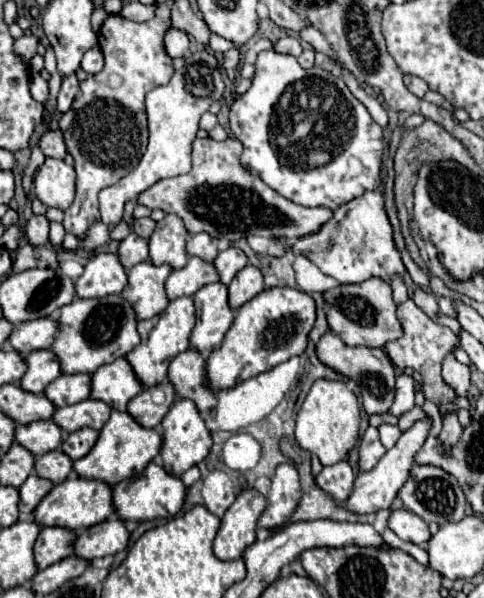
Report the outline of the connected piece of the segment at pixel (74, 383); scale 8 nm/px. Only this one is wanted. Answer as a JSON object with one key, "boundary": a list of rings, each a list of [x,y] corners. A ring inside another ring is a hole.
{"boundary":[[[76,373],[76,375],[60,375],[56,381],[52,381],[44,395],[56,405],[56,407],[66,407],[78,401],[84,401],[90,397],[92,391],[92,377],[86,373]]]}

